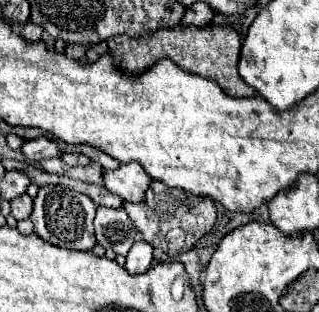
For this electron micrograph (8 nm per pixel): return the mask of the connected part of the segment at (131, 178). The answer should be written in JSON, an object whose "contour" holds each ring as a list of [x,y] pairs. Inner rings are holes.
{"contour":[[[124,163],[114,171],[104,171],[102,169],[102,177],[104,177],[104,187],[122,197],[124,201],[142,201],[144,193],[150,185],[150,177],[146,175],[146,171],[142,169],[140,163]]]}

